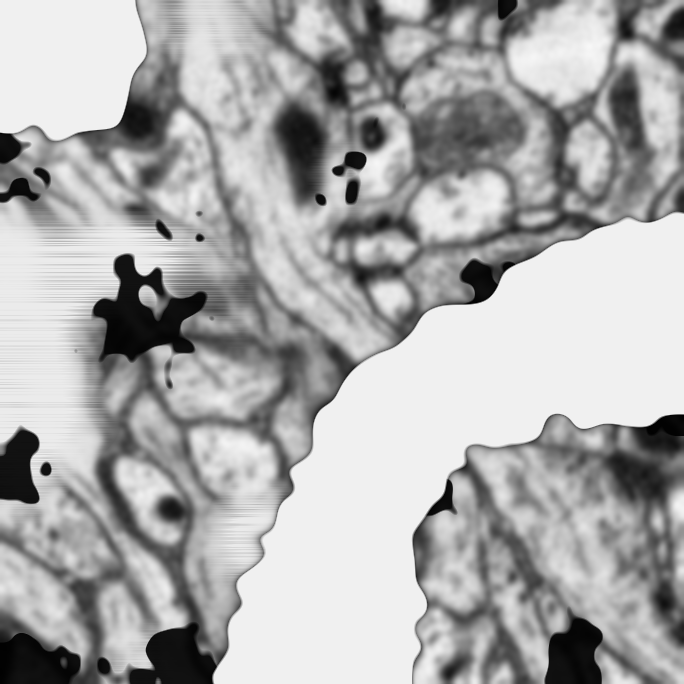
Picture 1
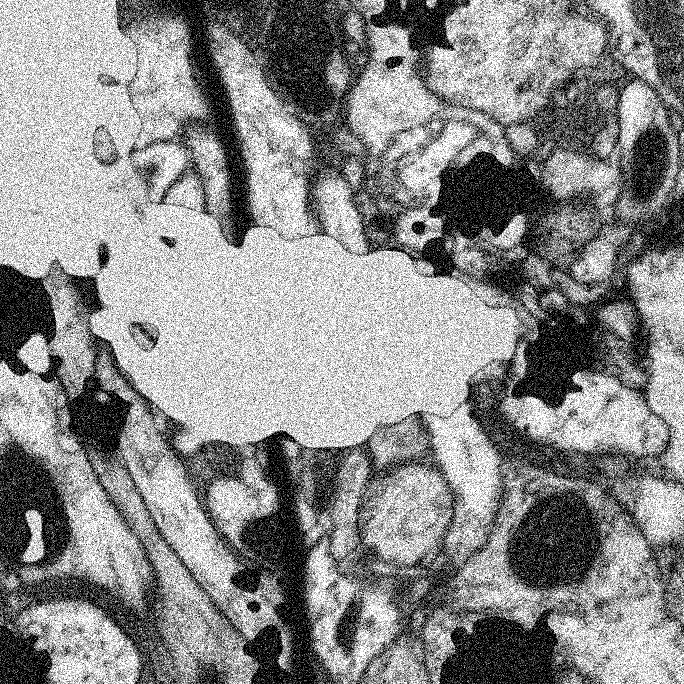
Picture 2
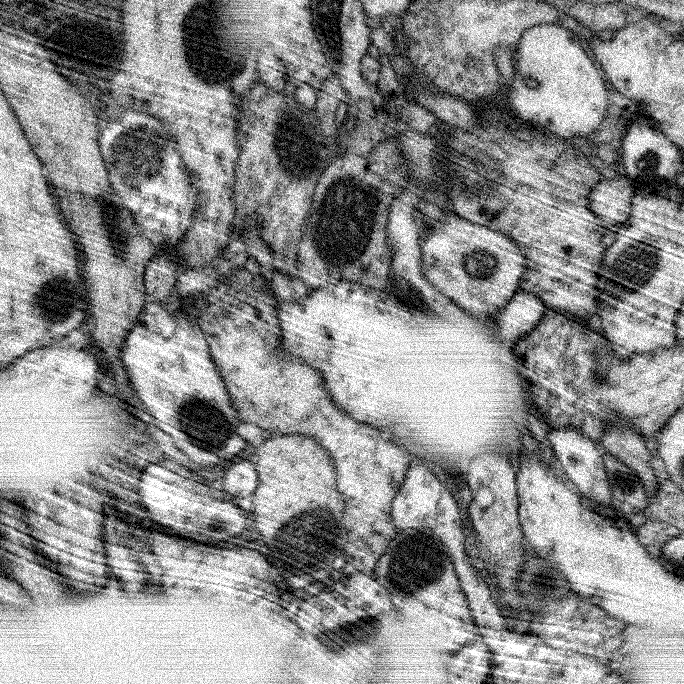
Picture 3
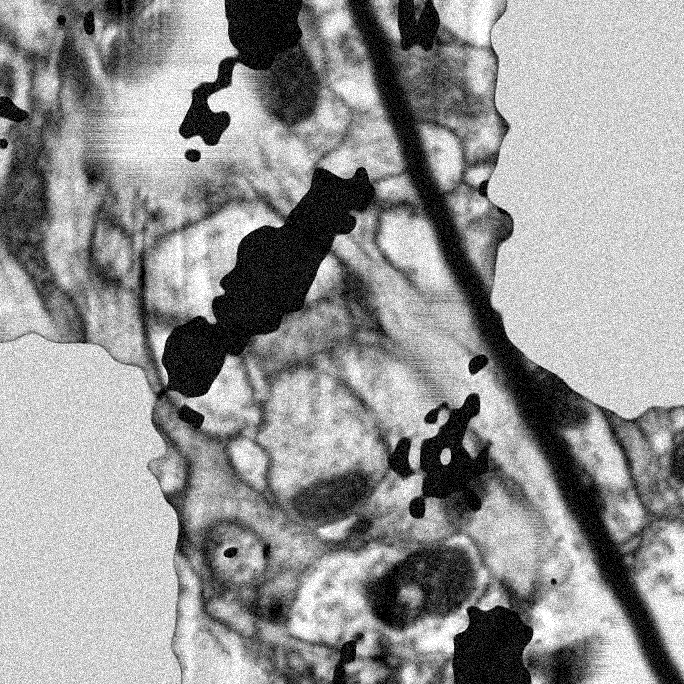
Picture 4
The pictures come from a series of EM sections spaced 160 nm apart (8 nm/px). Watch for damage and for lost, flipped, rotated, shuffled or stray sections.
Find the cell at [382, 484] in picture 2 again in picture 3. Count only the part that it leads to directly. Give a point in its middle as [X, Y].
[414, 570]

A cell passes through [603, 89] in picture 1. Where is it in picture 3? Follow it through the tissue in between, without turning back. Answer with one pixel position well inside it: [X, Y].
[659, 256]

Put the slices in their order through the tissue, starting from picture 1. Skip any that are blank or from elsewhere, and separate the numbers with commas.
1, 4, 3, 2

